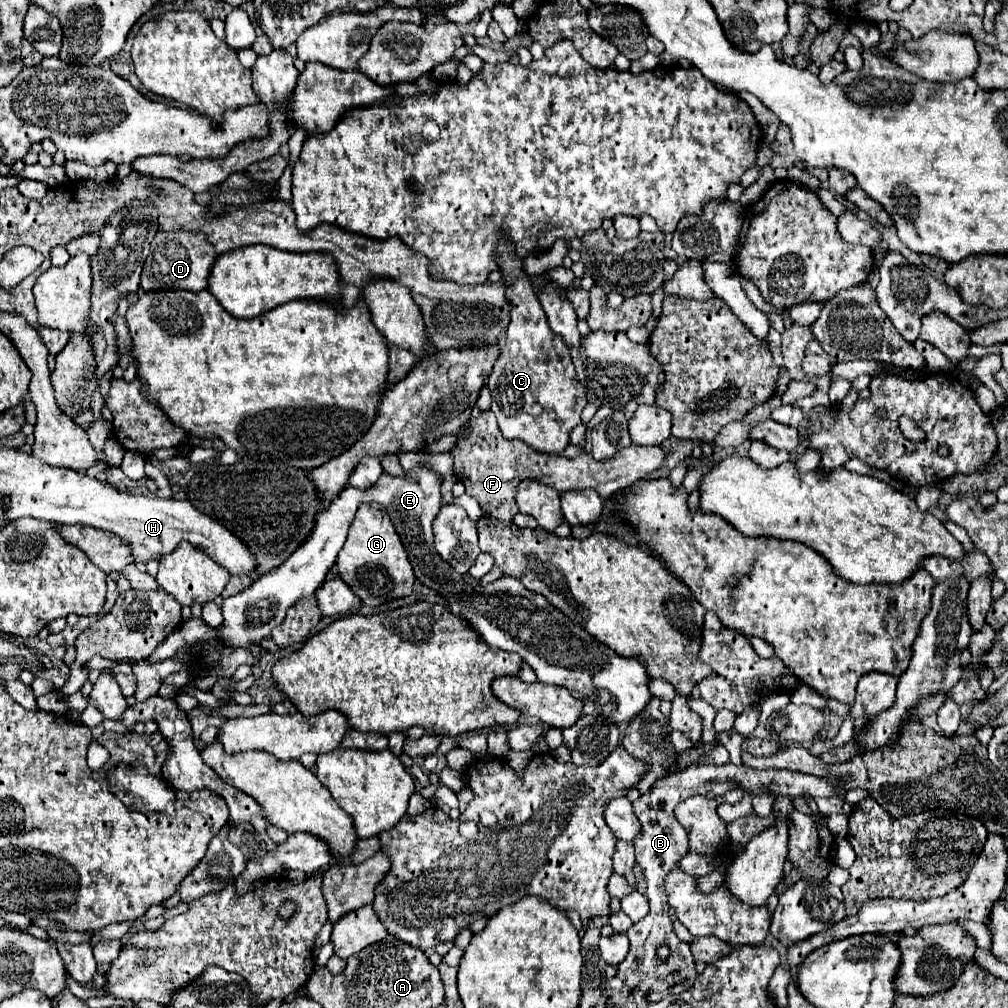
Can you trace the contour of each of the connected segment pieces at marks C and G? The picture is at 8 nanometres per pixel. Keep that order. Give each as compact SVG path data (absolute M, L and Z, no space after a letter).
M502 242L496 250L496 260L500 264L500 270L504 272L504 280L510 284L508 286L508 300L512 302L512 322L508 326L508 338L506 344L494 364L494 370L488 378L488 386L492 392L492 412L498 418L498 426L504 438L508 440L522 440L528 446L532 446L538 452L552 452L552 454L562 454L564 448L570 444L570 432L574 426L580 422L580 414L584 406L588 404L586 400L586 388L578 382L574 366L572 366L572 356L568 346L550 330L546 322L546 314L536 298L532 294L530 278L522 272L522 260L512 254L512 246L508 242Z
M360 504L348 530L348 540L338 552L336 568L342 582L348 584L366 606L380 606L388 600L408 596L416 580L412 564L408 562L408 554L388 518L388 512L382 506L372 504Z

